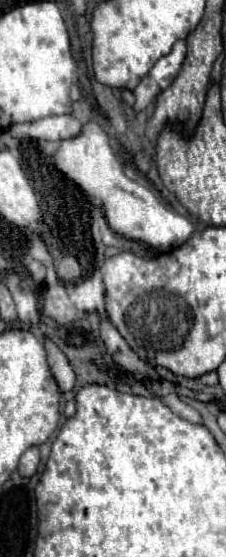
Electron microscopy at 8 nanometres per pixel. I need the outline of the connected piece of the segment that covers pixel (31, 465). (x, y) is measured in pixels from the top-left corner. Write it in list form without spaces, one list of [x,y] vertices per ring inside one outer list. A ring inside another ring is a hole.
[[[31,447],[23,457],[21,457],[21,465],[19,465],[19,473],[23,477],[31,477],[37,471],[39,465],[39,447]]]

